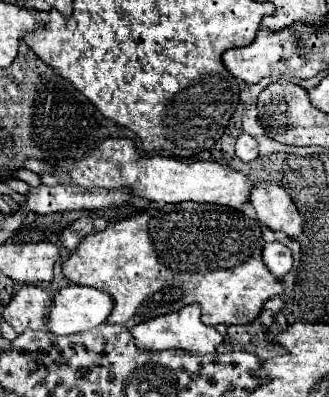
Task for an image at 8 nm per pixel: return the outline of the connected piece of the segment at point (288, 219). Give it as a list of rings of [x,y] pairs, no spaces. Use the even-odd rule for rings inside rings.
[[[256,181],[250,203],[256,209],[260,223],[272,231],[282,231],[288,237],[298,237],[302,233],[302,215],[282,185],[274,181]]]

